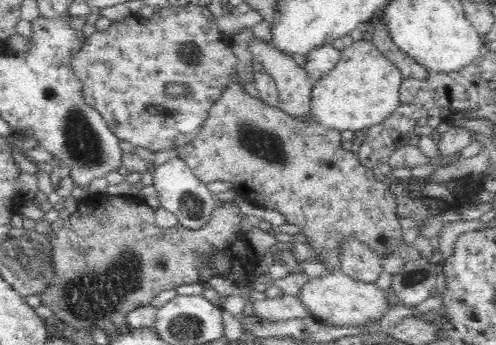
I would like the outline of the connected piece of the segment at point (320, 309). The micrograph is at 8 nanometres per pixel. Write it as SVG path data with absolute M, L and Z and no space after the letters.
M341 271L311 277L297 297L310 316L330 326L360 327L381 319L390 312L388 297L377 284L358 282Z

